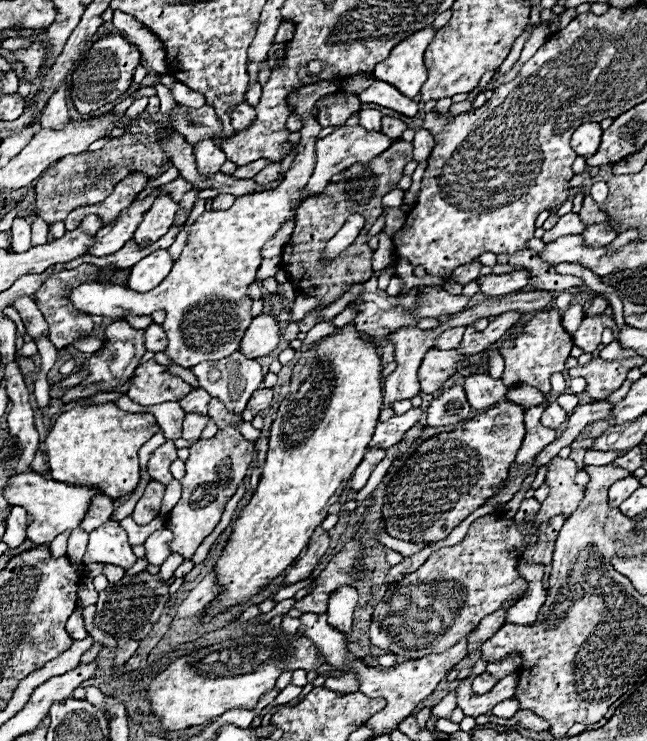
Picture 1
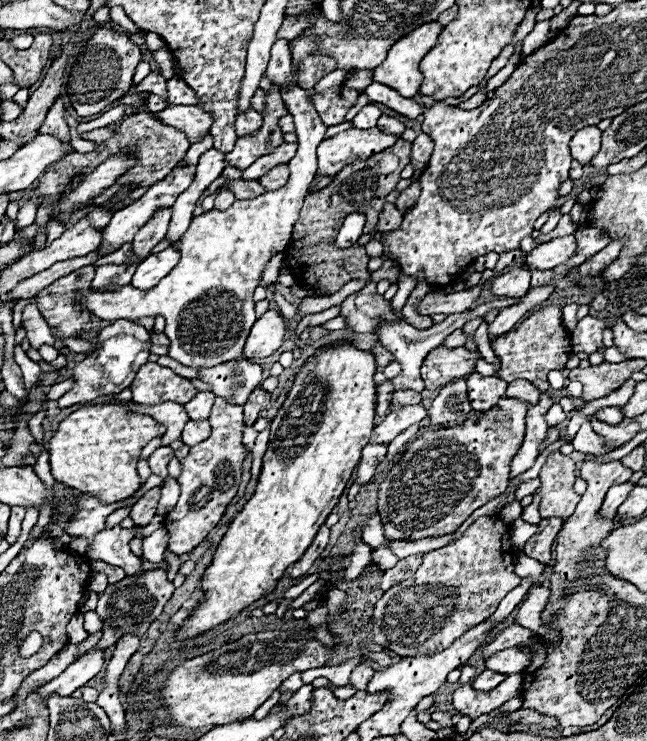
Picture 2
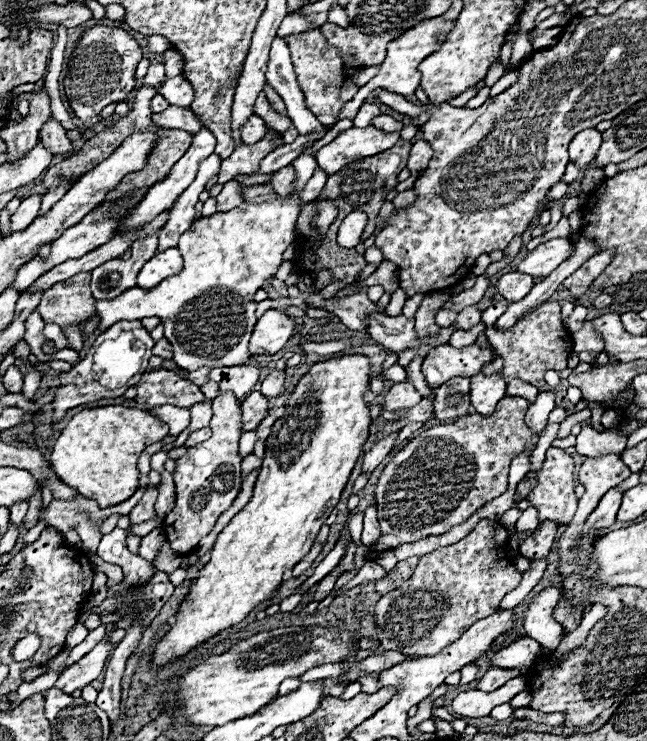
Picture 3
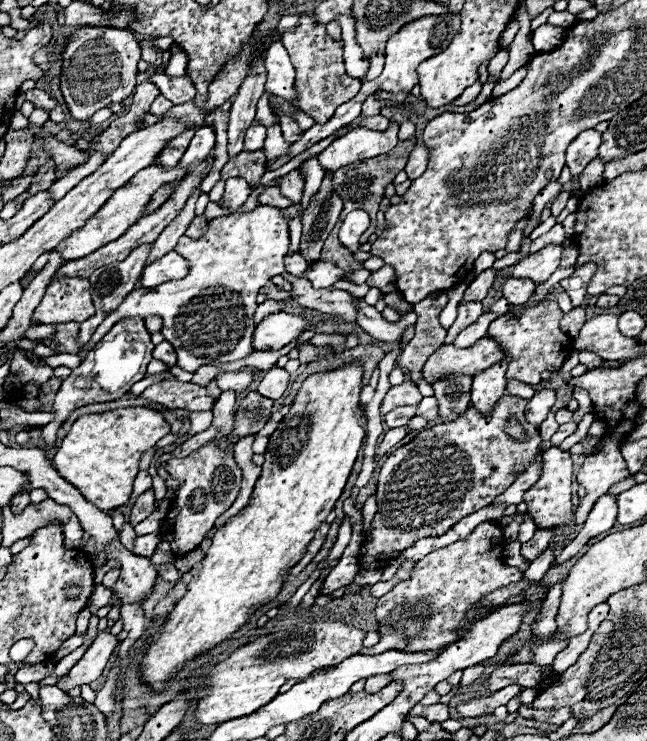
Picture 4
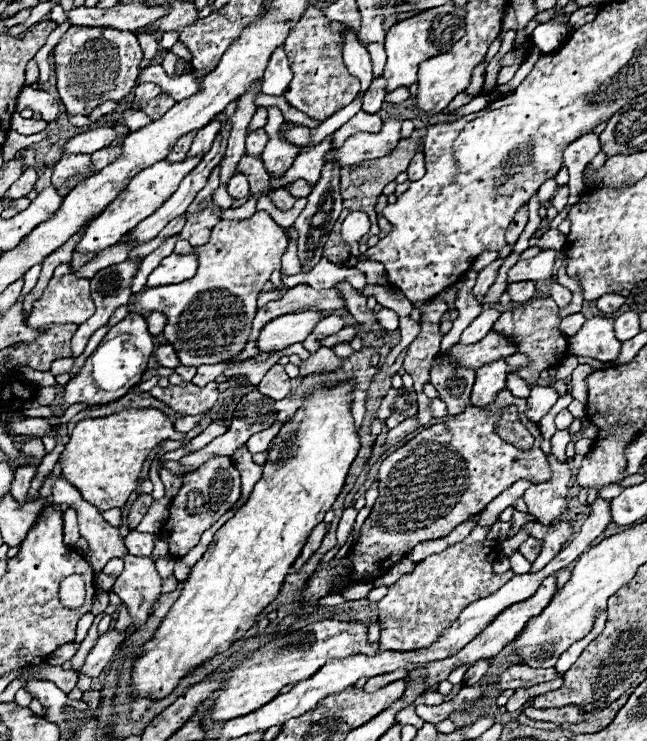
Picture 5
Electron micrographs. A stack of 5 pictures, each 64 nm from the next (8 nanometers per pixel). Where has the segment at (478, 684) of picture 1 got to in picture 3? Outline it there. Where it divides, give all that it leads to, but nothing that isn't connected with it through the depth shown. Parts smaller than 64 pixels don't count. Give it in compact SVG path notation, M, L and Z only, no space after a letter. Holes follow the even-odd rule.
M490 668L480 684L478 684L478 690L482 692L492 692L492 690L498 690L502 684L506 684L508 680L516 678L516 676L522 676L526 678L528 676L528 668L512 668L512 670L504 670L504 668Z

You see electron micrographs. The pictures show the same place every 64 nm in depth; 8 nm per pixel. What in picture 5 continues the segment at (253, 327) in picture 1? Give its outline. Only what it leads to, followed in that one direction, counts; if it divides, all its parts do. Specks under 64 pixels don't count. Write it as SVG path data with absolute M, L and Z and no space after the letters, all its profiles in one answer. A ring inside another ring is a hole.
M318 310L284 314L262 328L258 338L258 348L262 352L278 352L296 342L304 342L314 332L316 324L322 318L326 318L326 314Z

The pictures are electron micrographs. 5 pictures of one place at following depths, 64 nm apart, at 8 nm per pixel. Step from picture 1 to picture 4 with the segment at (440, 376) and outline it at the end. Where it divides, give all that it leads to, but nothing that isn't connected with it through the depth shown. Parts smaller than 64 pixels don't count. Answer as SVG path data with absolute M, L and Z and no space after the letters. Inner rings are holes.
M484 336L478 340L478 344L470 348L458 348L458 346L440 346L424 364L424 380L434 382L440 376L446 376L450 372L466 372L474 376L476 372L482 372L490 368L492 364L500 362L506 356L502 346L492 340L490 336Z

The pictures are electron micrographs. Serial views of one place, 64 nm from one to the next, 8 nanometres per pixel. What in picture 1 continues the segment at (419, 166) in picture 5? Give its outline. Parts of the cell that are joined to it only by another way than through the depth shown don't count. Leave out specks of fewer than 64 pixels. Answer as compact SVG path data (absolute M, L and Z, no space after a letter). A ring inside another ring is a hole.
M418 130L412 144L414 144L414 160L424 162L424 160L428 160L428 156L434 148L434 138L426 130Z

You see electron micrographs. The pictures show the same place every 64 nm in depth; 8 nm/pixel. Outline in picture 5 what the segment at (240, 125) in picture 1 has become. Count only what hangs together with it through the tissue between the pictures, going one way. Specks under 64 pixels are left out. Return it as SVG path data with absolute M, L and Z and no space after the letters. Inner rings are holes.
M254 130L246 136L246 154L248 156L260 156L264 146L268 142L268 134L264 130Z

